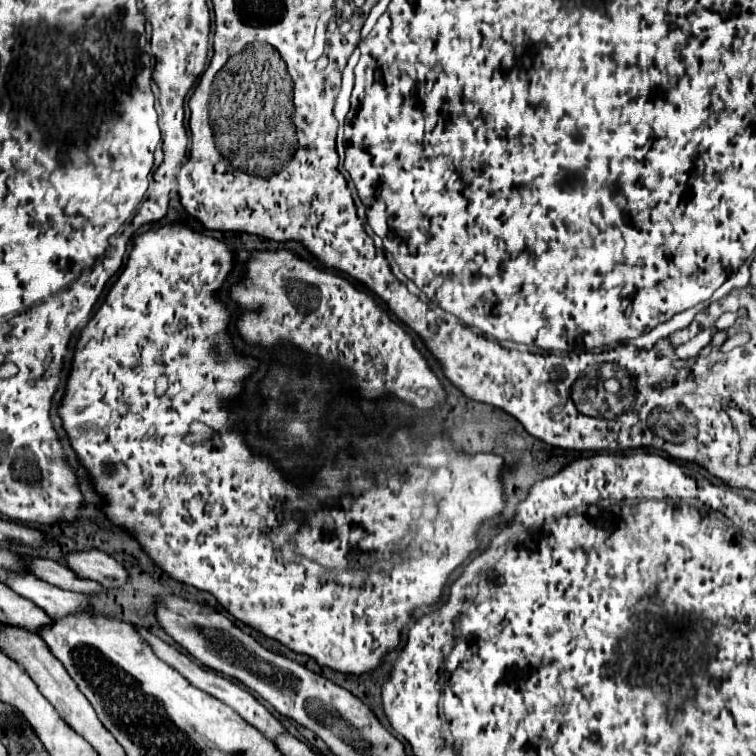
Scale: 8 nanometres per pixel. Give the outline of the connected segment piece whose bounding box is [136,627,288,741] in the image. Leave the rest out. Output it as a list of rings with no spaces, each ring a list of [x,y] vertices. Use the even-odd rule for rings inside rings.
[[[136,627],[138,631],[140,631],[140,635],[152,645],[152,649],[154,649],[154,653],[162,659],[162,661],[166,661],[168,665],[172,665],[172,667],[176,667],[194,687],[198,687],[198,689],[202,689],[202,691],[206,691],[208,695],[212,695],[212,697],[216,697],[216,699],[220,699],[222,703],[226,703],[228,707],[232,707],[238,715],[242,715],[242,719],[246,721],[246,723],[250,723],[252,727],[256,727],[266,739],[270,739],[270,741],[276,741],[280,735],[284,735],[284,733],[288,733],[286,729],[284,729],[284,725],[262,705],[262,703],[258,703],[246,689],[242,689],[240,685],[236,685],[236,683],[232,683],[230,679],[226,679],[226,677],[222,677],[222,675],[216,675],[214,671],[206,671],[206,669],[202,669],[202,667],[198,667],[190,657],[186,657],[184,653],[180,653],[180,651],[176,651],[174,647],[170,647],[168,643],[164,643],[164,641],[160,641],[158,637],[154,637],[152,633],[148,633],[146,629],[142,629],[142,627]]]

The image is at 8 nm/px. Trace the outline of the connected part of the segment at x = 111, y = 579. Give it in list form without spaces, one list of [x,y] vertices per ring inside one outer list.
[[[90,549],[82,553],[68,553],[64,555],[66,565],[84,579],[94,579],[102,583],[106,589],[116,589],[128,583],[130,575],[114,557],[110,557],[104,551]]]

